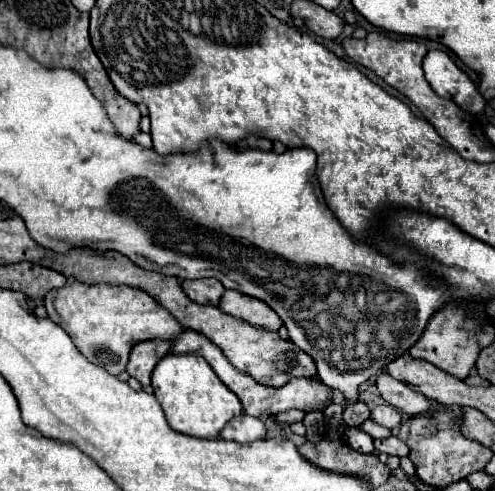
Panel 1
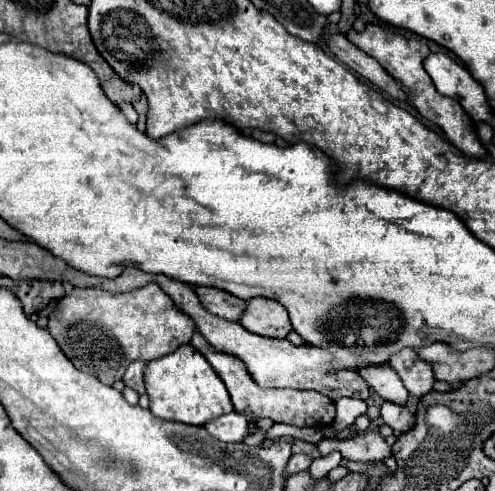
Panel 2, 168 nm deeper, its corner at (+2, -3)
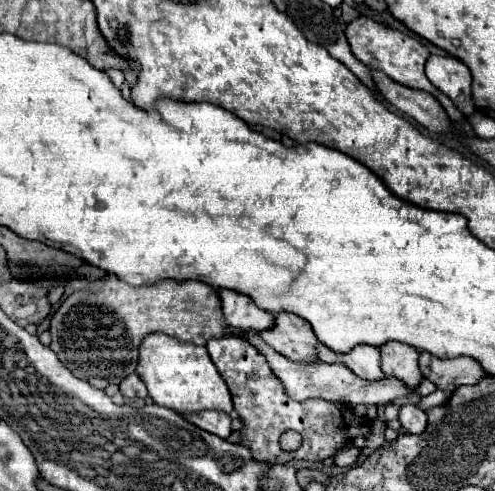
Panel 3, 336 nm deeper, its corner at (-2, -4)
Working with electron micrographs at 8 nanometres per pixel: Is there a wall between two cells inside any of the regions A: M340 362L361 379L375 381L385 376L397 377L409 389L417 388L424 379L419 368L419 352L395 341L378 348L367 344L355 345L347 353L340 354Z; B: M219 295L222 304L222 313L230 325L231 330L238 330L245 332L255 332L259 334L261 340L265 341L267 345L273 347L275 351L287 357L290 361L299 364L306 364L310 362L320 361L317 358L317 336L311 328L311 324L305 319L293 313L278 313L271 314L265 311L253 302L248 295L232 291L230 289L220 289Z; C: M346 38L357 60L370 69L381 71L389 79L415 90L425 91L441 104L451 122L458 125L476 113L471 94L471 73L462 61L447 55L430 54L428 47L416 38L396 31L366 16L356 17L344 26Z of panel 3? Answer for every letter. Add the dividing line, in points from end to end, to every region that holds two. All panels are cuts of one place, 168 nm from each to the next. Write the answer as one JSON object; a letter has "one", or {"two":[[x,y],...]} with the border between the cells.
{"A":{"two":[[378,348],[379,366],[386,375]]},"B":{"two":[[275,314],[274,325],[258,333]]},"C":{"two":[[430,54],[424,64],[427,78],[465,116]]}}

